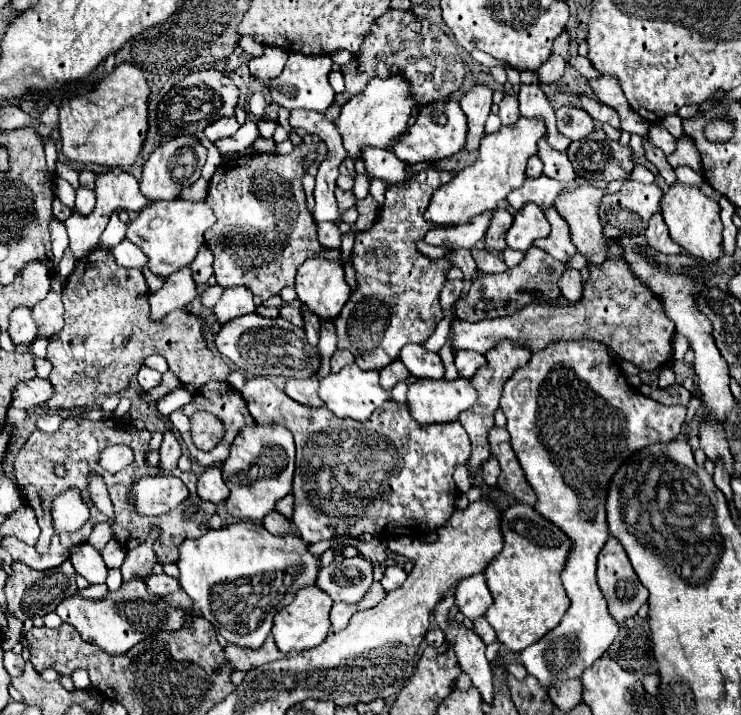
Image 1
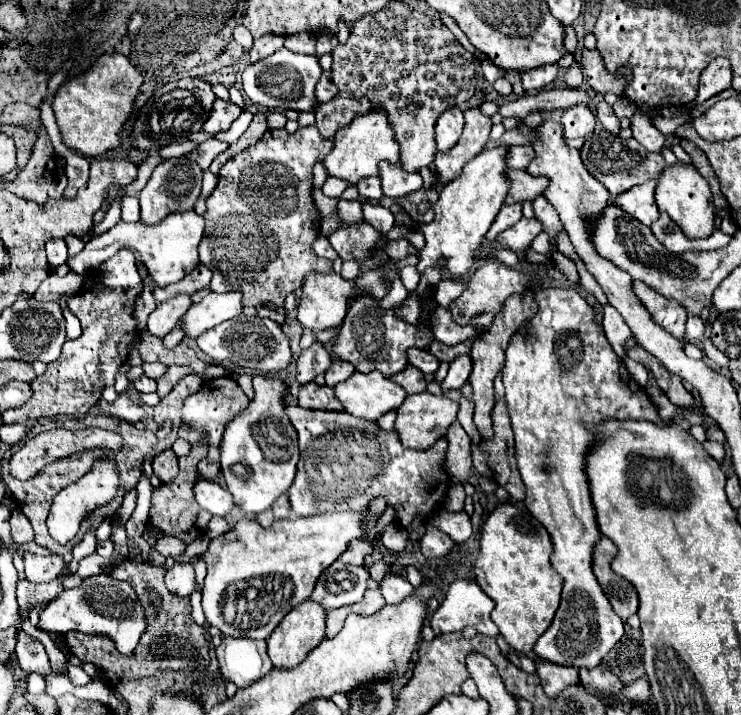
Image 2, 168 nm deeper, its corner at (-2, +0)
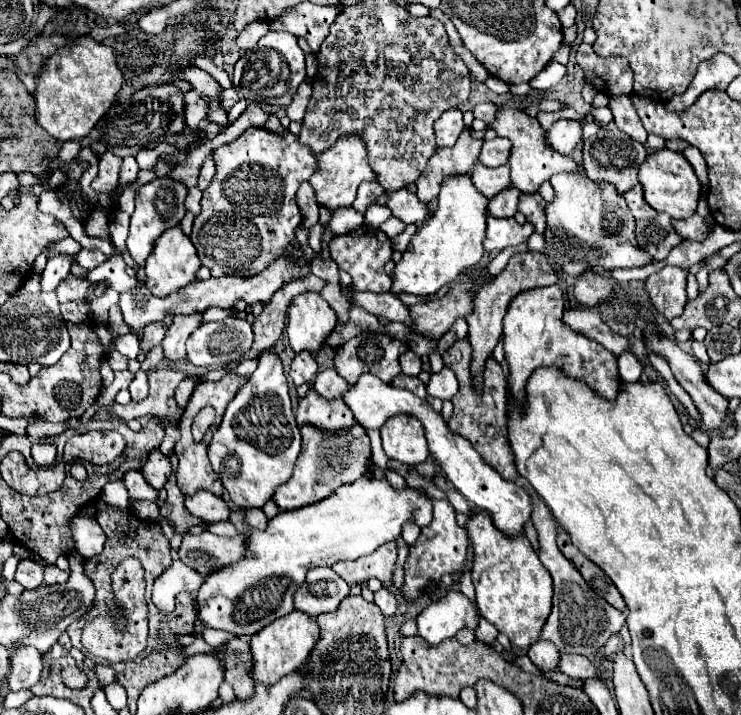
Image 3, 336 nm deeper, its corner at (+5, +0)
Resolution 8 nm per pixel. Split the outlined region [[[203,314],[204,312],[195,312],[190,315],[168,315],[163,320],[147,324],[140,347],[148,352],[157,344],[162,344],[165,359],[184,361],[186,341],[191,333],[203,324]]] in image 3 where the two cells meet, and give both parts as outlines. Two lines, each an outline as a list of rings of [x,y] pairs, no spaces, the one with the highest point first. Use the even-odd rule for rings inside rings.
[[[195,312],[190,315],[172,316],[165,338],[162,341],[164,358],[170,361],[184,361],[186,358],[186,341],[191,333],[203,324],[204,312]]]
[[[172,315],[165,316],[163,320],[157,320],[145,326],[144,339],[140,343],[140,347],[145,351],[150,351],[157,344],[161,345],[165,338],[165,333],[169,329],[169,325],[172,324]]]

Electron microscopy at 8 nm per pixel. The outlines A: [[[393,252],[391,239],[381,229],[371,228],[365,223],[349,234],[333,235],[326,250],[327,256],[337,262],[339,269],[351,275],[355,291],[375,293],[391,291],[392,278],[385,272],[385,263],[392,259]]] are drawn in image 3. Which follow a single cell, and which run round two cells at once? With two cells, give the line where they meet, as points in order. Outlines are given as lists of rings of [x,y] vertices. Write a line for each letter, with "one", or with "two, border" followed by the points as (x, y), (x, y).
A: one

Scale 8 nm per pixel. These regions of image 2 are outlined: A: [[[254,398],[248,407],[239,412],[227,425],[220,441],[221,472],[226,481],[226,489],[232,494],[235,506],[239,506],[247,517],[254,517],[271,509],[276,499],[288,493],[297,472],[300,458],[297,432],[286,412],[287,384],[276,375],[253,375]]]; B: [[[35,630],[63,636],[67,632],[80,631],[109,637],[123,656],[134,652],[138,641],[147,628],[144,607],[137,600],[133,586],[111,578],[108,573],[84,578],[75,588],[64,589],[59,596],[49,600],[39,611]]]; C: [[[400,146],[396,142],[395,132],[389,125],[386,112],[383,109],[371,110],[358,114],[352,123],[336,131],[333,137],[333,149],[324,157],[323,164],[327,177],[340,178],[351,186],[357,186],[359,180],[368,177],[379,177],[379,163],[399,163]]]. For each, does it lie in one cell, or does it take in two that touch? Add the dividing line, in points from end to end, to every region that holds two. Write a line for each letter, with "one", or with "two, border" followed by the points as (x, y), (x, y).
A: one
B: one
C: one

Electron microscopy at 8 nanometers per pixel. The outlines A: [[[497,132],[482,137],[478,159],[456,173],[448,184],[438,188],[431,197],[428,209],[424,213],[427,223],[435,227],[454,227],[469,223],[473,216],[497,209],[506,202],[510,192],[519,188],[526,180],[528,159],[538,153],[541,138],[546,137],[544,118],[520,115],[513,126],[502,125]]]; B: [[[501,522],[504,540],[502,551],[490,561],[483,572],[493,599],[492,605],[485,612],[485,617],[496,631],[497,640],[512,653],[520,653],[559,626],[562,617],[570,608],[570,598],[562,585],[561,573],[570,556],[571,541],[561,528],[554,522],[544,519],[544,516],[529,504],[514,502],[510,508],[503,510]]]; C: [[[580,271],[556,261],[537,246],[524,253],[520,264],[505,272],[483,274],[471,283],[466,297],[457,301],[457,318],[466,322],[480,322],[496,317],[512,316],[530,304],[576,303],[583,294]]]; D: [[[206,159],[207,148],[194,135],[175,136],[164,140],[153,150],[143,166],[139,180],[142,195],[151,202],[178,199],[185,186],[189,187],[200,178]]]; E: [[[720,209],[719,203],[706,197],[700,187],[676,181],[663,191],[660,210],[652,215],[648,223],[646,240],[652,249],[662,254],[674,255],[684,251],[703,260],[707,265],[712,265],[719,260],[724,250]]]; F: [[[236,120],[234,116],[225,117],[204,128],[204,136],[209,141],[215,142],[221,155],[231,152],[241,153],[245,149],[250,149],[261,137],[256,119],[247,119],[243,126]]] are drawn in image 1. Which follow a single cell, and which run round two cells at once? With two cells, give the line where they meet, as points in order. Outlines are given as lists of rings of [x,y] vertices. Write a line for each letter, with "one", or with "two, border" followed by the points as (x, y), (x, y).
A: one
B: one
C: two, border (567, 267), (558, 281), (562, 300)
D: one
E: two, border (659, 212), (667, 225), (669, 236), (683, 250)
F: two, border (240, 125), (231, 136), (214, 141)

